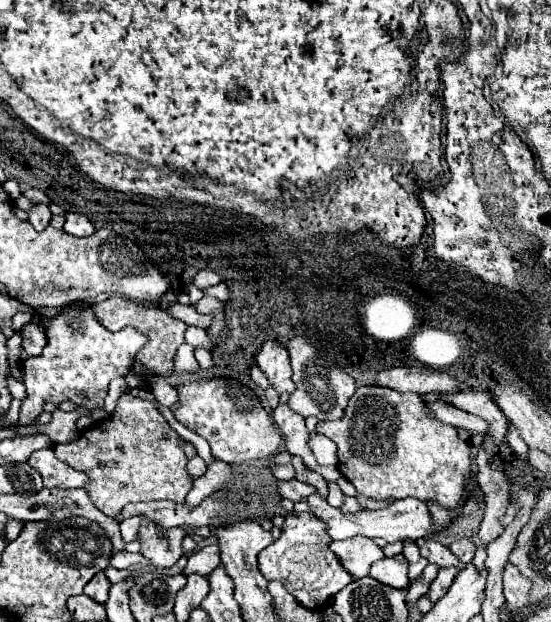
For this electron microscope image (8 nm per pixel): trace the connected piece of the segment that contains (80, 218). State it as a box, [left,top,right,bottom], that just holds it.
[63,211,95,237]

